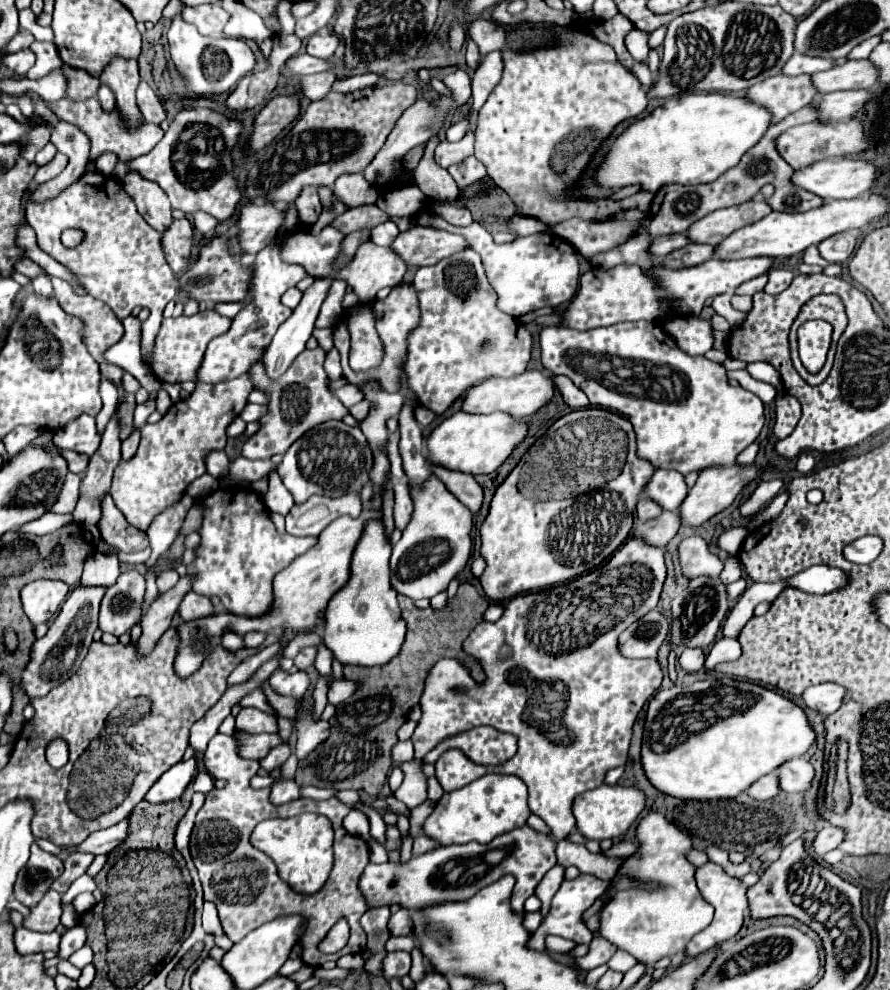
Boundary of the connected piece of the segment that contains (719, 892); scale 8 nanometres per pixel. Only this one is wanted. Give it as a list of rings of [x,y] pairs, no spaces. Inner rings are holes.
[[[707,862],[705,866],[699,866],[697,868],[697,874],[695,874],[695,880],[697,880],[697,886],[701,890],[701,894],[705,896],[705,900],[709,904],[713,904],[715,908],[715,918],[713,922],[701,930],[699,934],[695,934],[691,938],[691,942],[687,944],[685,952],[687,956],[697,956],[705,950],[711,950],[711,948],[717,948],[721,942],[725,940],[731,940],[743,926],[743,918],[745,918],[745,912],[747,912],[747,888],[741,884],[741,880],[737,878],[731,878],[725,874],[725,870],[719,866],[719,864],[713,864],[713,862]]]

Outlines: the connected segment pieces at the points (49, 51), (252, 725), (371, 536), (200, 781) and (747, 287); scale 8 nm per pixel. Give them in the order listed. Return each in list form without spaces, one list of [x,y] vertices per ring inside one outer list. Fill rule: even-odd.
[[[33,42],[31,44],[31,50],[35,52],[37,62],[27,72],[27,78],[29,80],[39,80],[39,78],[47,76],[49,72],[53,72],[53,70],[57,70],[57,68],[63,66],[63,60],[59,58],[57,48],[55,48],[53,42]]]
[[[241,708],[241,712],[237,714],[237,730],[247,734],[277,732],[277,720],[273,714],[261,712],[257,708]]]
[[[383,516],[367,520],[363,534],[353,550],[349,582],[329,600],[323,642],[341,664],[379,666],[389,662],[405,638],[405,622],[397,606],[397,592],[389,578],[391,542],[385,534]]]
[[[201,768],[199,774],[197,774],[195,780],[193,780],[193,790],[195,790],[195,792],[203,792],[203,794],[207,794],[211,788],[213,788],[213,778],[209,776],[207,770]]]
[[[757,276],[757,278],[753,278],[753,280],[745,282],[743,286],[739,286],[739,288],[735,290],[735,294],[749,294],[749,296],[753,296],[755,292],[763,290],[763,286],[765,286],[765,284],[767,284],[767,276]]]

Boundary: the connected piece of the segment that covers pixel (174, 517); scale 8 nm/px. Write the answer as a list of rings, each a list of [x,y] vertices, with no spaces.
[[[185,494],[179,502],[171,504],[169,508],[165,508],[161,514],[157,514],[153,518],[153,522],[147,528],[147,536],[149,536],[149,542],[151,542],[153,554],[145,562],[145,566],[151,566],[159,558],[159,554],[163,554],[173,544],[183,520],[185,520],[185,514],[191,506],[193,506],[193,498]]]

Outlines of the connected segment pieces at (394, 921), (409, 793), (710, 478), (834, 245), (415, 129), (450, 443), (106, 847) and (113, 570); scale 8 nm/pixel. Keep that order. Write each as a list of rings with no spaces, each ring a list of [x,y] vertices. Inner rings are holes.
[[[401,908],[401,910],[393,912],[389,918],[389,930],[391,930],[391,936],[413,936],[409,910]]]
[[[419,760],[405,762],[405,764],[401,764],[401,768],[405,772],[405,777],[394,796],[404,802],[409,809],[415,808],[428,798],[427,777],[419,768]]]
[[[717,466],[717,468],[709,468],[709,470],[699,472],[699,478],[697,478],[695,486],[689,488],[687,498],[679,506],[681,524],[701,526],[709,518],[713,518],[715,514],[725,510],[735,500],[735,496],[743,490],[743,486],[757,478],[757,474],[759,474],[759,470],[755,466],[745,466],[745,468],[743,466]]]
[[[841,232],[841,234],[835,234],[831,236],[829,242],[821,242],[819,244],[819,254],[821,258],[825,258],[827,262],[845,262],[855,250],[855,236],[853,234],[847,234],[847,232]]]
[[[455,70],[453,74],[443,78],[443,84],[451,90],[449,96],[441,94],[439,98],[419,98],[415,102],[415,106],[409,106],[407,112],[403,112],[403,116],[399,118],[399,122],[395,122],[395,130],[391,130],[391,134],[385,140],[385,146],[379,150],[379,154],[375,156],[375,160],[365,168],[363,176],[369,182],[369,186],[373,186],[375,190],[387,188],[387,184],[391,182],[391,176],[395,174],[395,164],[397,160],[401,160],[413,146],[427,142],[431,136],[437,136],[445,124],[445,118],[451,110],[461,108],[463,104],[467,104],[467,100],[471,98],[471,80],[467,76],[465,70]]]
[[[455,412],[445,418],[427,438],[427,462],[431,466],[443,466],[447,470],[457,470],[465,474],[491,474],[495,472],[503,460],[511,454],[511,450],[525,438],[527,426],[521,420],[513,420],[509,414],[493,412],[493,414],[467,414]]]
[[[127,820],[105,828],[105,830],[97,830],[93,834],[87,836],[85,842],[81,842],[79,846],[71,846],[71,848],[63,848],[63,854],[73,854],[73,852],[91,852],[91,854],[109,854],[115,846],[119,846],[127,836]]]
[[[93,554],[83,568],[83,576],[79,584],[87,586],[113,586],[117,576],[121,574],[121,566],[117,556],[107,558],[105,554]]]

